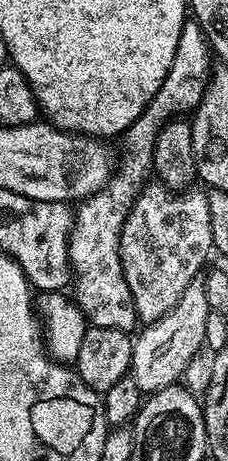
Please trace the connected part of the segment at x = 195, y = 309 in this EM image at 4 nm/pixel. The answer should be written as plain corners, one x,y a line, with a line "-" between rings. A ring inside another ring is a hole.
196,279
188,286
188,290
184,290
184,294
180,294
180,302
176,302
172,310
145,325
141,329
143,332
139,331
133,337
134,349
128,374
140,391
144,394
159,392
183,379
186,368
199,355
198,350
202,350
205,345
210,314
204,286
201,279

